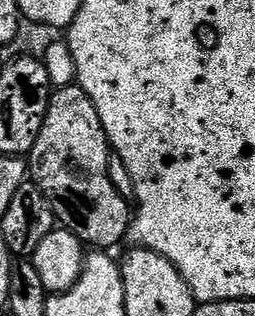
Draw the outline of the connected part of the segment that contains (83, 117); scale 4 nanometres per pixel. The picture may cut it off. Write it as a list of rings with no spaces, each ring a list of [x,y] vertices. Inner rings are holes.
[[[77,84],[55,89],[50,96],[40,136],[36,136],[36,144],[28,155],[28,174],[48,200],[57,225],[61,229],[70,230],[90,248],[110,248],[106,246],[116,245],[130,232],[132,206],[124,196],[120,196],[108,176],[111,157],[110,141],[106,139],[104,124],[100,124],[96,104],[92,104],[92,100]]]

